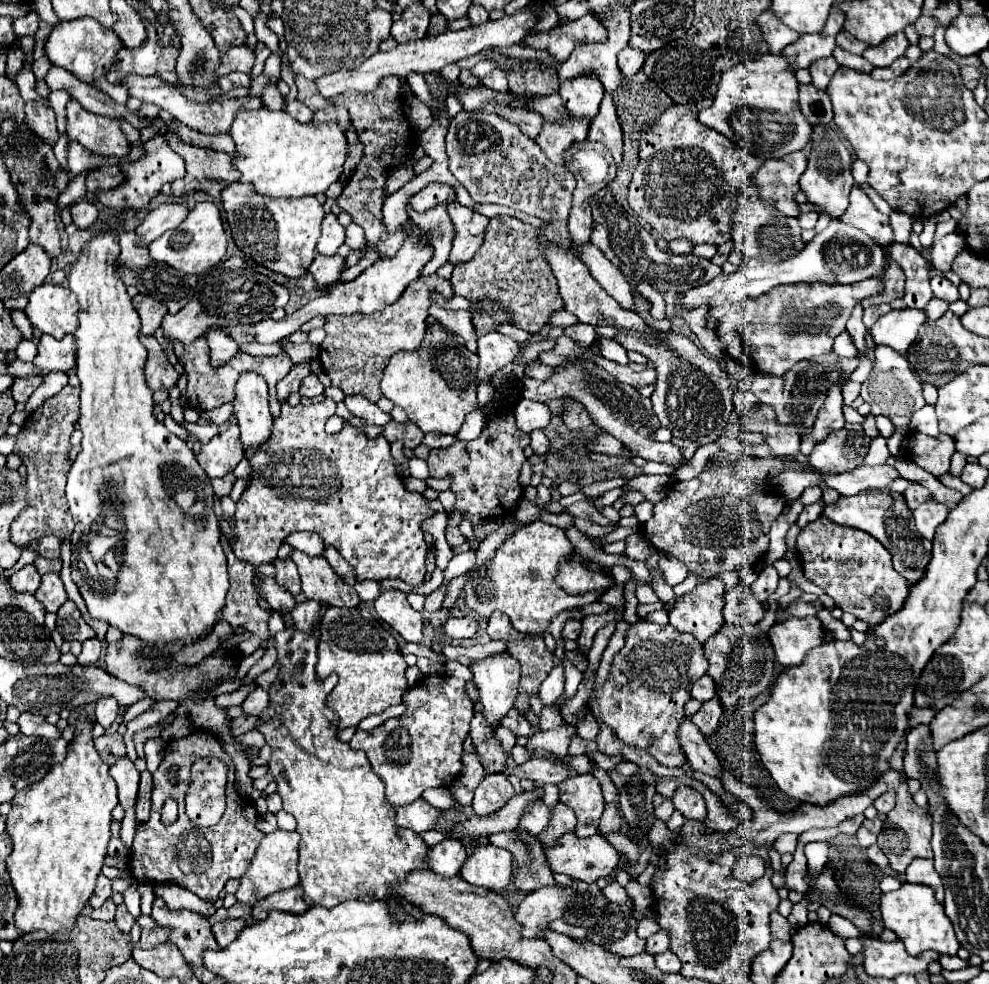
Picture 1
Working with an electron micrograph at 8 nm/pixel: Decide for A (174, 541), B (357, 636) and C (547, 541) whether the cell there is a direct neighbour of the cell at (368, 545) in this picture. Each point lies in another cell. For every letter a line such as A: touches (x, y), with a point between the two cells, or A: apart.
A: touches (219, 528)
B: apart
C: apart

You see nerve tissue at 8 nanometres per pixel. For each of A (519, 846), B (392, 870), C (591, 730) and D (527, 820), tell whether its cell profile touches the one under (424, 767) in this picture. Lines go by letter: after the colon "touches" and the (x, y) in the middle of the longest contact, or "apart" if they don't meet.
A: apart
B: touches (374, 772)
C: apart
D: apart

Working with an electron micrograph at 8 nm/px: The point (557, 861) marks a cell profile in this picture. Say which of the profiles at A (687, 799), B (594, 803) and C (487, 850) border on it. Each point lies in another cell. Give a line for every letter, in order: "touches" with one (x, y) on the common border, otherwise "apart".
A: apart
B: touches (584, 837)
C: apart

